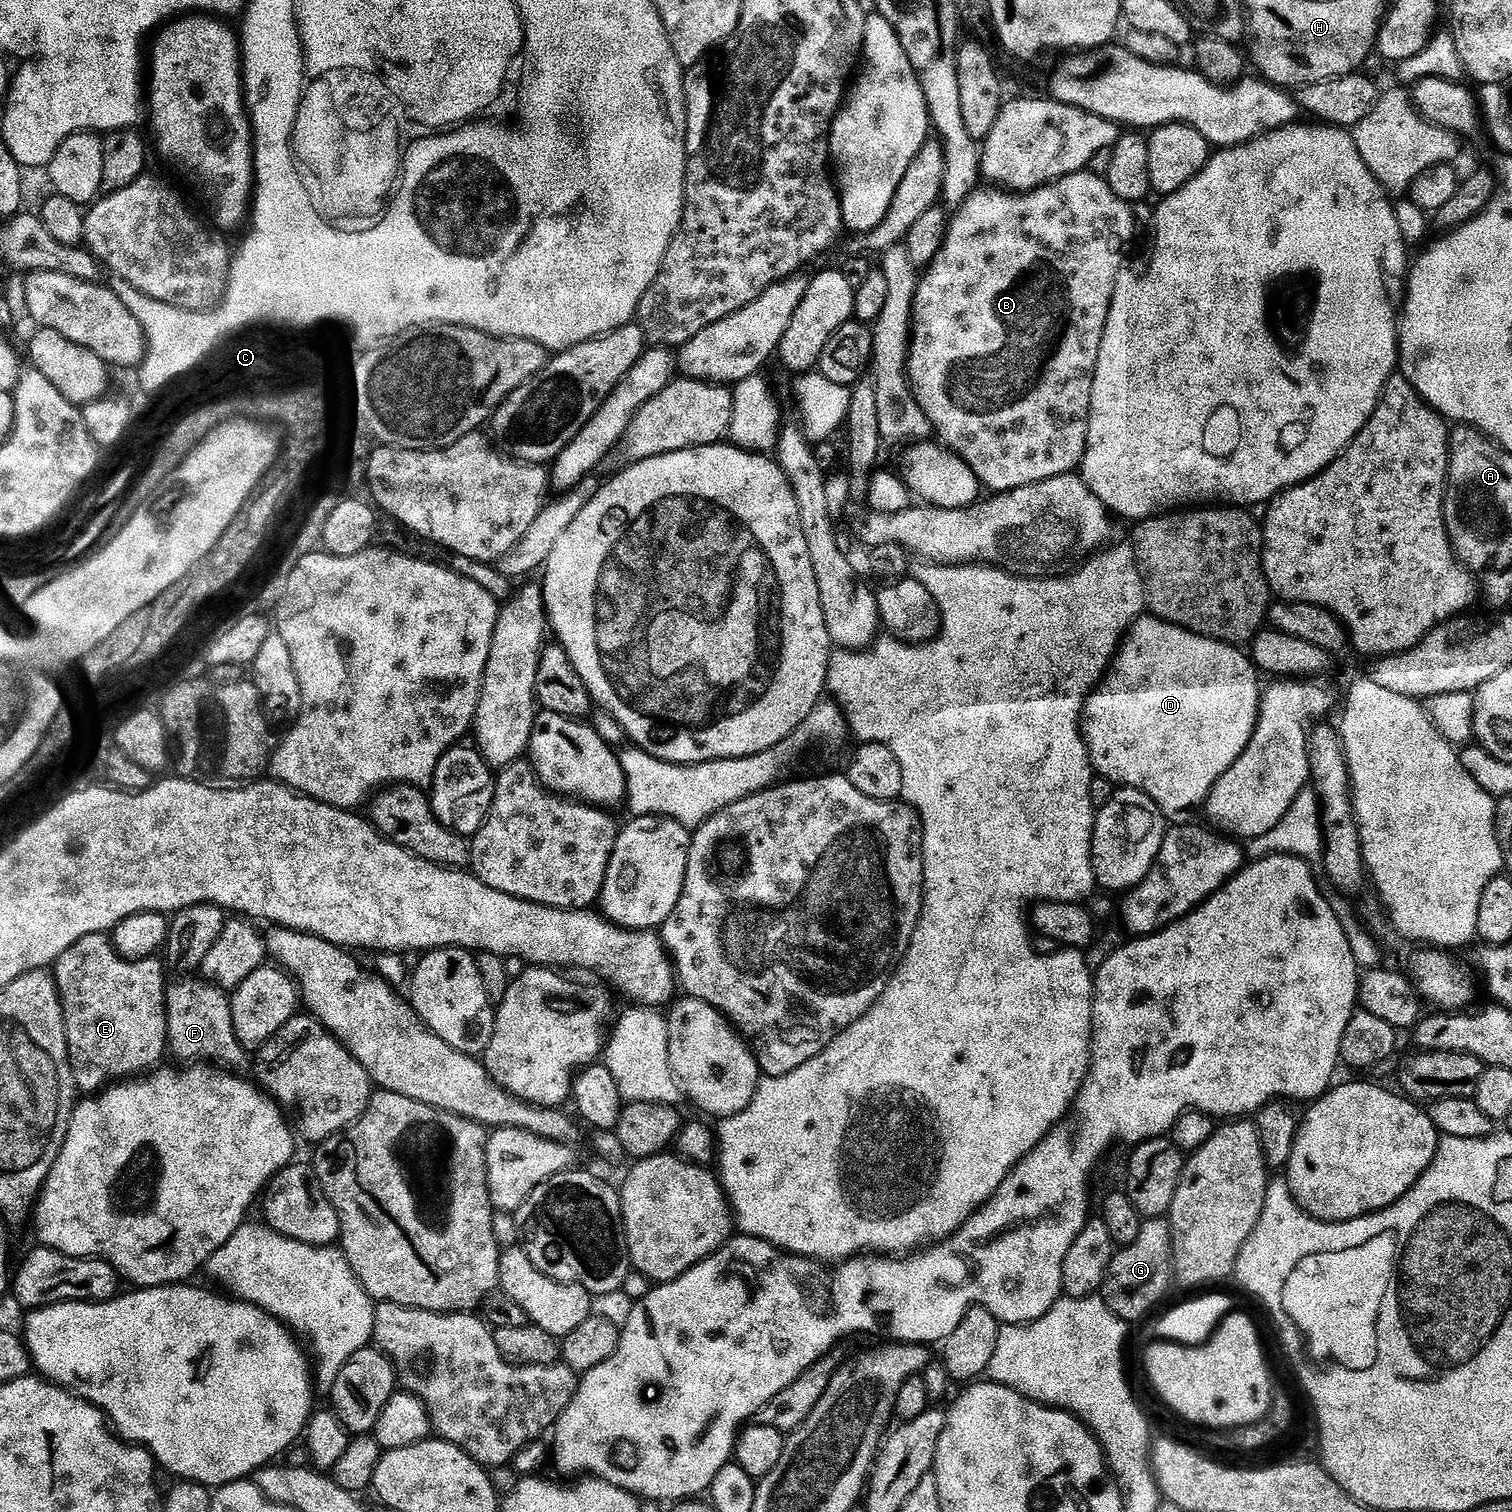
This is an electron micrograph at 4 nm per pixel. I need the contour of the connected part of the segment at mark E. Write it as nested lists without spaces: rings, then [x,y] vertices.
[[[104,934],[74,942],[56,959],[54,975],[64,1011],[68,1061],[81,1093],[96,1094],[113,1082],[139,1077],[166,1056],[166,979],[158,961],[122,959]]]

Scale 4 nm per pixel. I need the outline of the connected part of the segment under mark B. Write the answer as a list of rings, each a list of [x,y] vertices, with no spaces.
[[[1085,170],[1023,194],[1013,194],[995,186],[977,187],[955,209],[956,217],[952,216],[947,221],[944,245],[932,263],[923,269],[916,285],[908,346],[908,379],[916,401],[932,423],[933,433],[937,437],[940,435],[939,443],[963,458],[981,485],[987,491],[989,488],[989,493],[1013,492],[1015,488],[1075,473],[1081,467],[1088,445],[1088,419],[1098,350],[1102,350],[1102,334],[1106,330],[1106,318],[1114,298],[1114,282],[1126,259],[1124,244],[1136,236],[1136,216],[1132,208],[1129,201],[1118,198],[1118,194],[1110,190],[1105,177]]]

